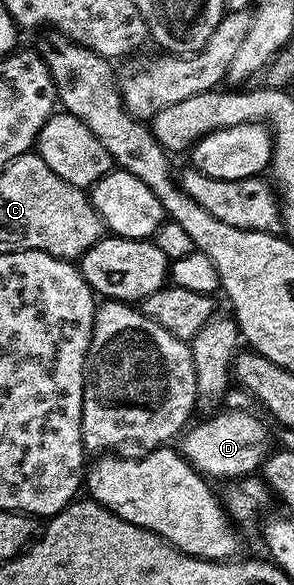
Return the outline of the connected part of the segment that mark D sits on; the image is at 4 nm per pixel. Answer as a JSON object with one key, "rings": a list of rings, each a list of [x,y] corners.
{"rings":[[[235,409],[222,412],[200,425],[192,424],[182,434],[181,452],[189,464],[208,478],[242,479],[254,474],[257,466],[264,460],[263,444],[267,441],[267,429],[250,411]]]}

